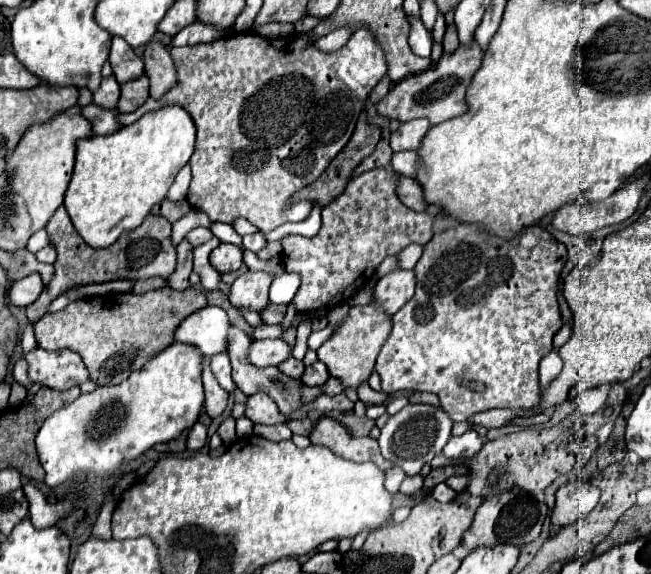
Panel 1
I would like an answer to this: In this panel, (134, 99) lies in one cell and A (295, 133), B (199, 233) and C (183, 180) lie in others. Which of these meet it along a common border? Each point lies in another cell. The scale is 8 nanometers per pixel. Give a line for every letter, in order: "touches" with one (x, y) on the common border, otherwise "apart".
A: touches (134, 109)
B: apart
C: apart

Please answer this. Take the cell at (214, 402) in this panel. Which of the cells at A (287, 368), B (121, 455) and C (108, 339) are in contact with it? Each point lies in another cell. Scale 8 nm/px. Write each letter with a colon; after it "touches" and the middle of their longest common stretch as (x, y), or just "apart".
A: apart
B: touches (202, 383)
C: apart

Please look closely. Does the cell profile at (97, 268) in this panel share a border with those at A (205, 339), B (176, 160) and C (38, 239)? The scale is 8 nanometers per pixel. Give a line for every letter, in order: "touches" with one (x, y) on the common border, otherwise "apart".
A: apart
B: touches (91, 245)
C: touches (48, 235)

